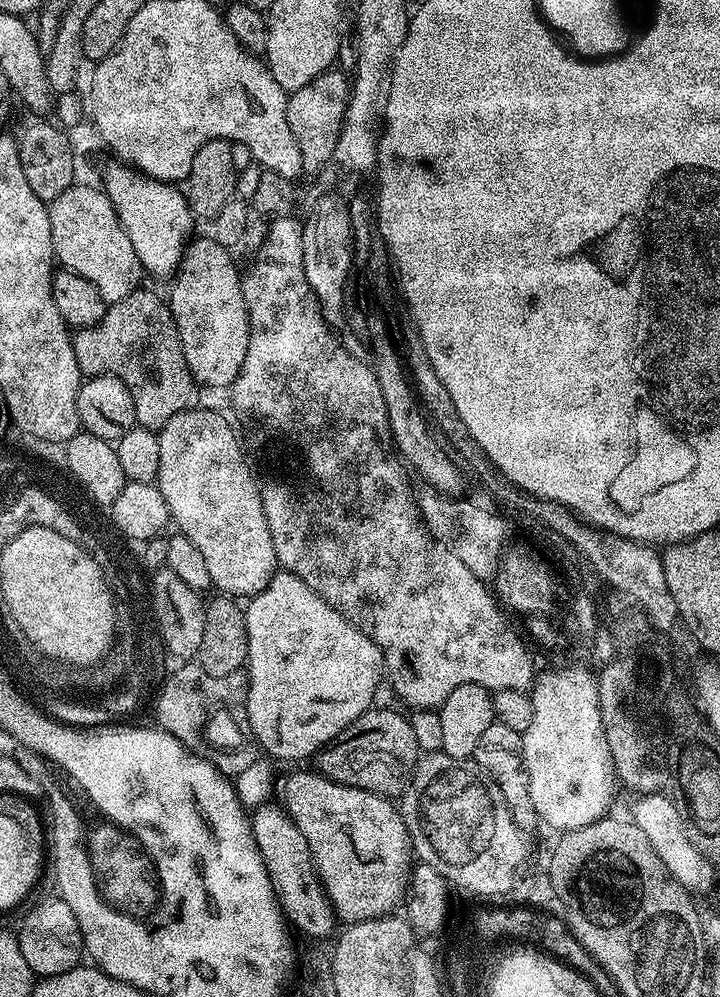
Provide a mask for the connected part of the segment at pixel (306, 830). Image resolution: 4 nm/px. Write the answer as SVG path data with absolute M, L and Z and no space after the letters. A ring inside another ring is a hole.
M316 770L311 771L296 772L285 784L283 781L282 804L310 846L312 864L316 867L316 874L320 877L320 884L335 919L344 920L343 923L349 925L395 913L405 903L414 867L414 838L408 833L404 815L389 797L345 784L335 784L329 776L321 776Z

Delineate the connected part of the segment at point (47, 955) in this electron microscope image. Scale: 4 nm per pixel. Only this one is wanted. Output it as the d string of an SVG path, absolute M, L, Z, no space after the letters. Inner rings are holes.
M57 896L40 898L37 904L24 916L20 924L18 939L22 958L26 958L26 966L37 977L66 974L66 970L81 967L85 959L84 939L78 926L78 918L74 918L74 910L66 906L66 902Z

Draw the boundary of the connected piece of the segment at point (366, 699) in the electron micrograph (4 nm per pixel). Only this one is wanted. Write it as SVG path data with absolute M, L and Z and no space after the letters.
M283 570L244 608L248 635L248 725L257 745L269 757L280 760L304 760L315 757L346 726L353 724L373 707L374 686L382 678L384 655L362 630L338 614L302 578Z

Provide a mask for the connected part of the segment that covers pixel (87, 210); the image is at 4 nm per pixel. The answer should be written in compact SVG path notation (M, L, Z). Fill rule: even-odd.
M73 182L48 204L52 254L61 269L94 282L98 294L108 305L113 304L141 287L140 279L145 279L146 273L138 262L138 254L134 254L134 242L130 242L130 234L126 234L103 187L80 183Z

